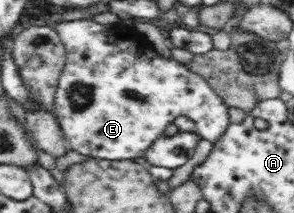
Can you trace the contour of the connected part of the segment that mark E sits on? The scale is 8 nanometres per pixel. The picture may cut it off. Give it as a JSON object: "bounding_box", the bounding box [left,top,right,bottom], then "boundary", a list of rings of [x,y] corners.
{"bounding_box":[55,18,230,161],"boundary":[[[121,18],[114,26],[106,26],[93,19],[79,19],[59,22],[55,25],[65,46],[66,63],[58,79],[55,99],[57,119],[64,131],[69,147],[91,158],[120,161],[144,157],[157,139],[163,137],[165,127],[173,127],[179,117],[189,118],[197,128],[197,134],[203,140],[215,143],[230,124],[228,107],[222,98],[197,73],[191,72],[177,59],[173,51],[173,42],[165,51],[157,43],[149,42],[145,35],[133,32],[134,21],[123,23]]]}

